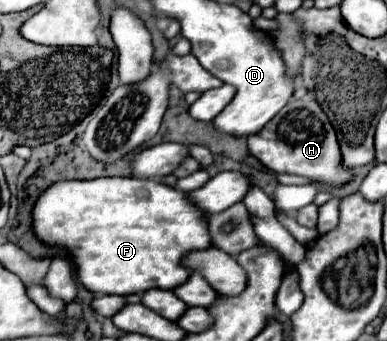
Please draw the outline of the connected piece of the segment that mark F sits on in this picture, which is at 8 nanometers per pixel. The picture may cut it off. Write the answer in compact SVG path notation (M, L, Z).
M98 177L90 181L58 181L38 197L32 217L38 239L66 247L76 263L80 283L98 295L144 293L152 287L176 289L192 275L192 271L182 265L182 259L190 251L212 247L208 215L184 191L154 179Z

